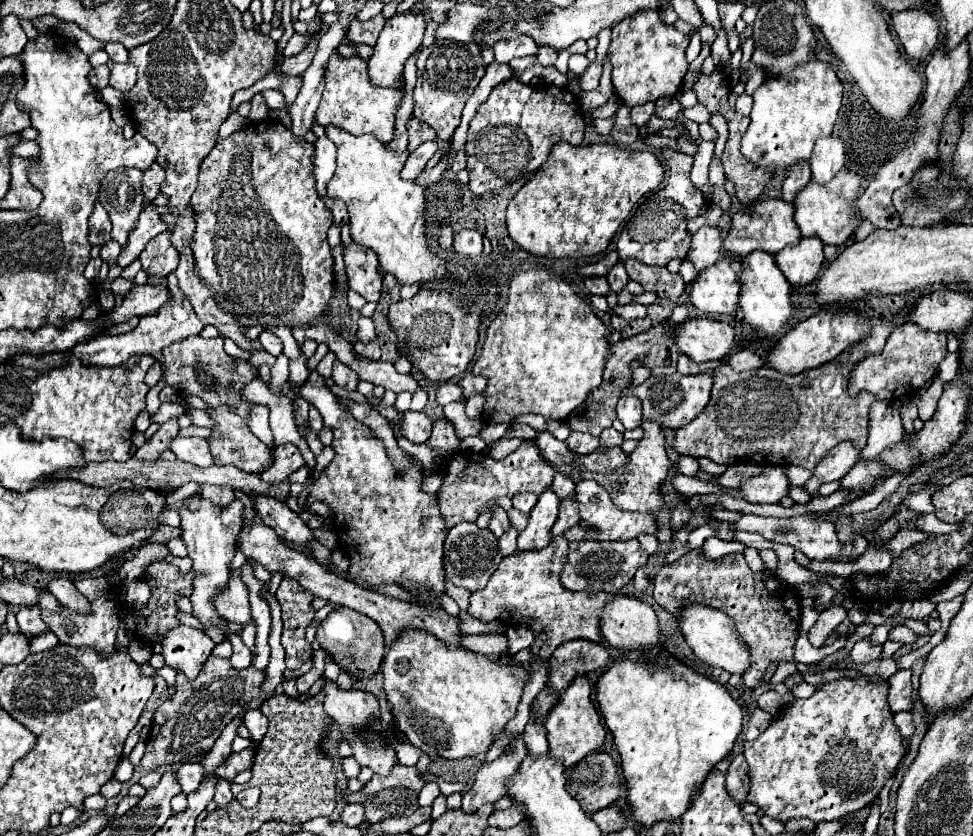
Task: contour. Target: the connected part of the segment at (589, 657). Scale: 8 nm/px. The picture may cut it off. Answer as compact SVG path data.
M573 640L561 644L549 658L549 680L547 686L563 692L567 684L573 680L577 674L587 674L599 668L609 666L609 652L595 642L589 640Z

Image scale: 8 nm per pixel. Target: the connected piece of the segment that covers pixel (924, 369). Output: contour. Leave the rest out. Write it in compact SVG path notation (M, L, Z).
M911 322L895 328L879 356L867 356L857 362L851 372L849 394L855 398L859 392L871 392L875 400L905 400L915 396L937 372L939 362L947 356L947 336L941 332L919 332Z

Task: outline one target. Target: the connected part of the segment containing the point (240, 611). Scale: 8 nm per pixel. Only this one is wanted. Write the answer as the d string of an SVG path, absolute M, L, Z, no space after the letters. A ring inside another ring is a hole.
M237 570L229 576L227 588L223 588L219 594L213 596L213 606L219 612L219 616L229 622L237 622L245 626L251 620L247 586L243 584Z

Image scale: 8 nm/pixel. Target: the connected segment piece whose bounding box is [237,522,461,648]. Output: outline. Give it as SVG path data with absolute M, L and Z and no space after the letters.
M245 522L239 536L237 536L237 548L247 556L257 560L261 566L265 566L269 572L283 572L283 576L295 576L299 580L299 584L303 584L303 588L307 588L313 596L325 598L333 604L341 604L347 606L359 614L369 616L371 620L375 620L379 624L379 628L385 634L385 644L389 646L403 630L407 628L417 628L417 630L425 630L433 636L437 636L441 642L445 642L451 648L459 648L459 626L457 620L451 618L445 610L433 610L433 608L425 608L425 606L413 606L377 592L369 592L359 588L357 584L353 584L351 580L343 580L337 578L333 572L327 572L315 558L307 558L305 554L299 554L291 548L287 548L279 536L275 536L275 532L271 532L271 528L267 528L265 524L251 524Z

